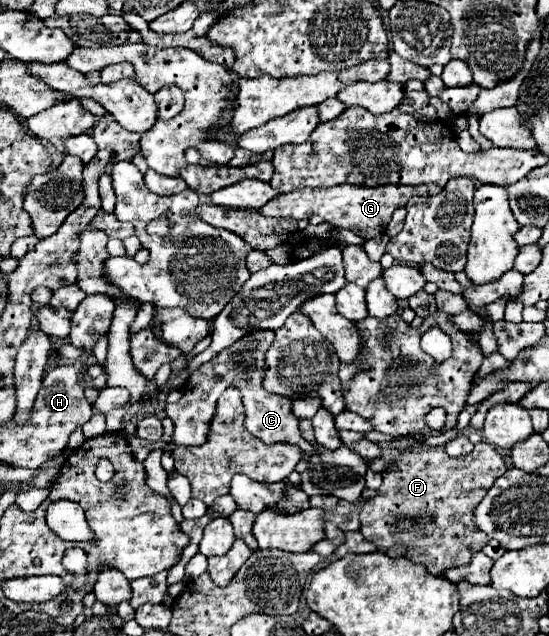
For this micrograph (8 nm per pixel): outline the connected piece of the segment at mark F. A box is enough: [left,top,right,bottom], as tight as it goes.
[361,442,507,576]

